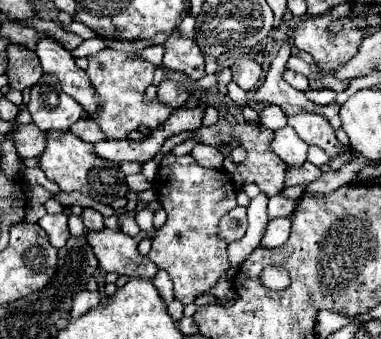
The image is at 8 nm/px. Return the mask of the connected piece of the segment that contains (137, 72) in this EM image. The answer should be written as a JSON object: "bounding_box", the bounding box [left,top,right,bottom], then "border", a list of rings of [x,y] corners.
{"bounding_box":[88,49,174,139],"border":[[[102,49],[96,55],[88,57],[88,69],[90,81],[100,95],[100,115],[92,121],[100,125],[100,129],[108,135],[108,139],[126,139],[130,131],[136,131],[140,125],[146,125],[150,129],[156,129],[160,123],[164,123],[174,109],[162,105],[158,99],[144,101],[144,91],[150,85],[150,79],[154,77],[156,65],[150,61],[144,61],[138,53],[124,53],[114,49]]]}

